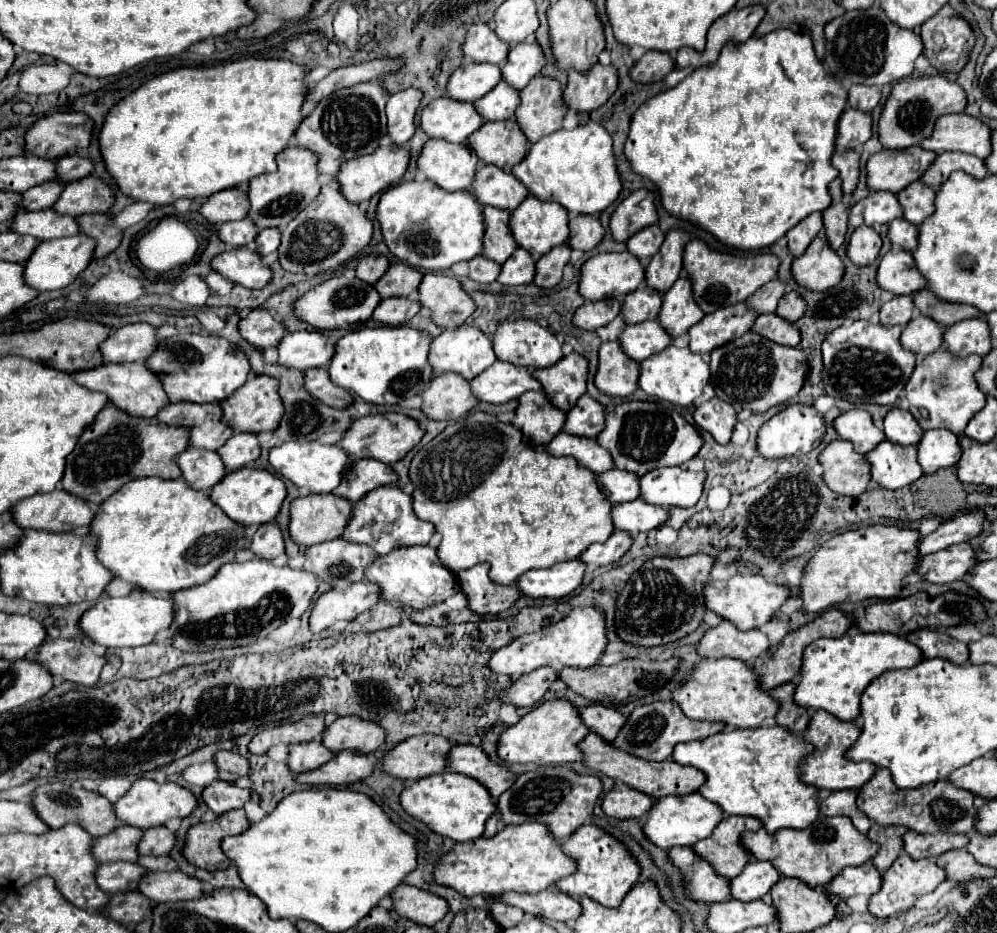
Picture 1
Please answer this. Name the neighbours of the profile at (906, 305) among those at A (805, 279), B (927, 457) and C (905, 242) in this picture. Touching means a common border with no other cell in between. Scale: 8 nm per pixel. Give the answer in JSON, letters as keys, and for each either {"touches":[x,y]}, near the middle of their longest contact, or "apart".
{"A":"apart","B":"apart","C":"apart"}

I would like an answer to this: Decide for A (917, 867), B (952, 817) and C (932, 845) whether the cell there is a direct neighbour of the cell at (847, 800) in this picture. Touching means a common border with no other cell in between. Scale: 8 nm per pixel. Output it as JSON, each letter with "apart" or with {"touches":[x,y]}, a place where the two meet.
{"A":"apart","B":{"touches":[860,809]},"C":"apart"}

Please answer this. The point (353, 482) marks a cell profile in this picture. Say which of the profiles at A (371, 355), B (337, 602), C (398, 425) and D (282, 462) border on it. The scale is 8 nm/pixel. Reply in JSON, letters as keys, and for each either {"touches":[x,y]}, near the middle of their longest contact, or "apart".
{"A":"apart","B":"apart","C":{"touches":[373,459]},"D":{"touches":[342,477]}}

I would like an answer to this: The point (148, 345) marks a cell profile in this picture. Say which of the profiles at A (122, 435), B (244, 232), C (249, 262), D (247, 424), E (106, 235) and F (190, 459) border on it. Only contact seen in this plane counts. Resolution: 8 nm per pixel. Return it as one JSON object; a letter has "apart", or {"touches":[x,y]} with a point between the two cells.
{"A":"apart","B":"apart","C":"apart","D":"apart","E":"apart","F":"apart"}

